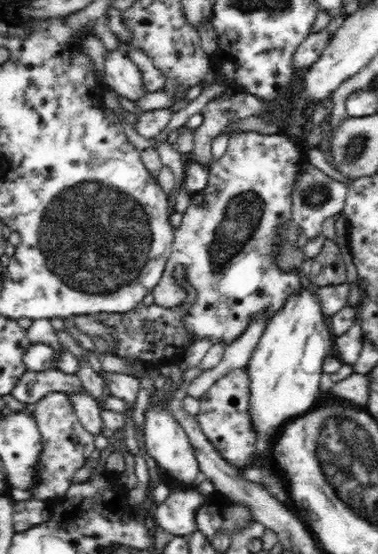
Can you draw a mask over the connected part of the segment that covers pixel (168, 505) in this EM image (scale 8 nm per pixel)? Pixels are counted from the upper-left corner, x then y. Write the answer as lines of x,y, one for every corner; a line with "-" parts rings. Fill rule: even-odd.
173,488
173,492
155,510
154,522
171,536
190,536
197,530
195,512
205,503
205,496
193,488

